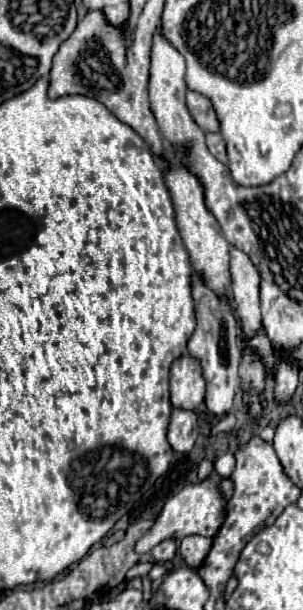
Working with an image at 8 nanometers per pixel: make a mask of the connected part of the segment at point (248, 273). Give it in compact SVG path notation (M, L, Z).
M231 246L231 286L233 286L233 300L237 308L239 322L243 332L249 336L261 328L261 310L259 310L259 282L261 276L253 266L251 258Z

